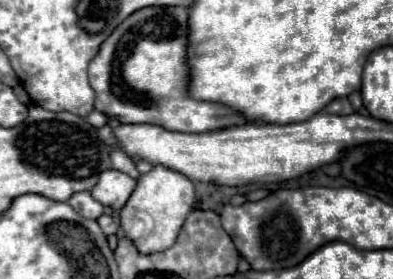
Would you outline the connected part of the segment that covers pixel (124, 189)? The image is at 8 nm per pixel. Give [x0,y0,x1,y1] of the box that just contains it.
[92,170,136,212]

